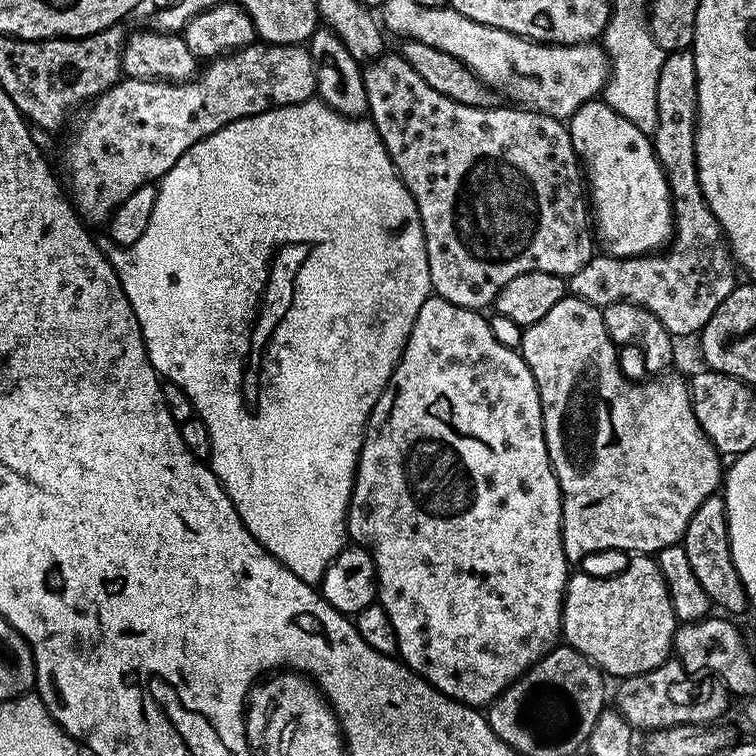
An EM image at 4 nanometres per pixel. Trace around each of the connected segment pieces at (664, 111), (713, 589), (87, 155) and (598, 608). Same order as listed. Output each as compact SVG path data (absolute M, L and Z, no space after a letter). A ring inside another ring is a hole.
M690 50L667 53L658 73L658 122L656 131L651 133L652 148L664 167L664 177L668 179L668 189L672 195L672 218L674 227L670 243L663 250L646 256L609 256L593 255L582 270L567 277L566 288L571 295L590 302L596 308L603 309L614 302L629 300L632 304L642 306L657 325L660 324L672 336L695 337L710 322L714 310L726 302L726 298L735 290L738 277L737 265L734 263L732 249L728 247L728 238L724 235L718 218L710 210L698 182L696 165L696 87L698 74L694 66L694 54Z
M723 495L707 496L702 506L698 506L698 510L692 512L682 543L686 550L686 558L690 558L690 566L698 577L698 582L702 582L706 594L710 594L713 605L717 609L725 608L720 610L728 613L740 612L743 608L749 607L748 595L742 586L742 578L738 578L738 570L734 566L728 549L728 519Z
M257 42L231 54L218 56L205 68L208 68L205 72L203 69L199 74L193 76L192 79L183 82L129 80L124 78L121 79L119 84L115 84L113 88L107 88L101 96L96 97L95 100L87 105L86 111L88 111L88 113L77 122L76 129L73 130L72 137L69 138L68 145L64 148L64 168L68 172L72 172L72 192L70 188L70 199L76 211L80 213L81 220L87 222L89 225L107 225L108 221L112 219L112 213L115 212L117 208L128 204L130 194L134 194L134 190L138 190L144 184L155 185L170 171L174 166L174 162L178 162L178 158L182 158L182 154L186 154L186 150L190 150L190 146L194 146L198 142L202 142L210 134L222 130L222 126L226 126L230 122L241 120L247 116L262 114L271 108L301 104L316 96L316 67L314 66L312 56L308 52L307 47L298 44L266 44Z
M636 554L617 576L587 576L580 572L569 575L564 588L564 609L560 615L562 640L565 645L582 653L609 677L637 676L654 670L672 652L672 640L676 636L678 621L670 606L670 594L655 559L648 554Z

